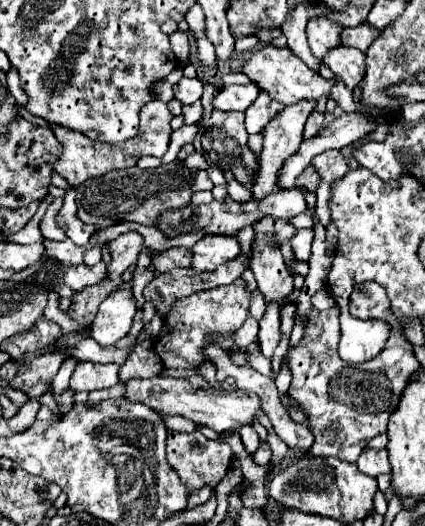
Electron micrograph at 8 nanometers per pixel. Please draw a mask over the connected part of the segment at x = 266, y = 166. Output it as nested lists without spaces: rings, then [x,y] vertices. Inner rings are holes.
[[[303,101],[303,103],[295,103],[291,107],[285,107],[265,129],[265,143],[263,143],[263,153],[259,155],[259,175],[253,187],[253,197],[257,199],[265,199],[265,195],[271,195],[275,191],[283,191],[283,187],[277,185],[277,173],[281,171],[281,163],[285,163],[285,159],[289,159],[289,155],[297,153],[297,147],[301,145],[303,139],[303,125],[309,117],[309,113],[315,109],[315,101]]]

